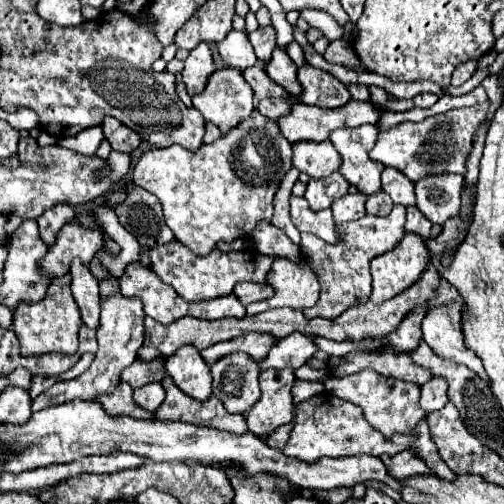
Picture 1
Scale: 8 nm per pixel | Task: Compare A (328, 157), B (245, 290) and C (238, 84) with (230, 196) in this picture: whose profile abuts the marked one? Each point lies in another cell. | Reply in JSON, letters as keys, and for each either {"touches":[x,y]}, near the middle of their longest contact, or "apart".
{"A":{"touches":[292,156]},"B":"apart","C":{"touches":[239,122]}}

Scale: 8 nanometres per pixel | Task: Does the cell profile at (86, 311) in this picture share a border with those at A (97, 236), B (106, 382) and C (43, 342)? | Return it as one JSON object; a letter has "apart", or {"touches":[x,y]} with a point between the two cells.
{"A":{"touches":[76,259]},"B":{"touches":[99,315]},"C":{"touches":[75,300]}}

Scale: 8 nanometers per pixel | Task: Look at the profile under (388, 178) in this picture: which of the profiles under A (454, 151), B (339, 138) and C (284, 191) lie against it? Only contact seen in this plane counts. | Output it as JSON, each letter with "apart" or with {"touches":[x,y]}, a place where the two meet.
{"A":{"touches":[401,172]},"B":{"touches":[380,178]},"C":"apart"}

